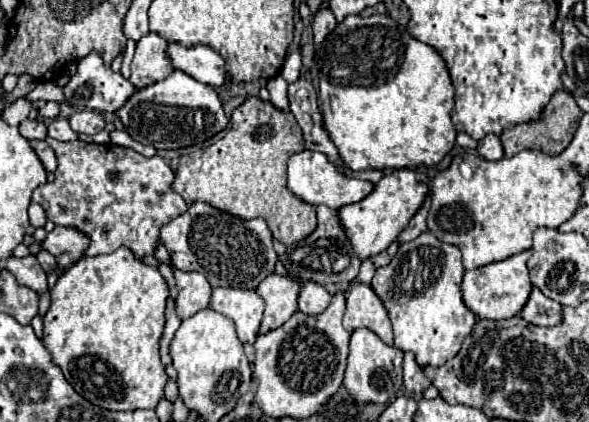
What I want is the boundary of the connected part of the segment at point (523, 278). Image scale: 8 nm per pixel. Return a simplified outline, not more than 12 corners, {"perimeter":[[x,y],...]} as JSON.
{"perimeter":[[532,251],[466,271],[462,297],[480,319],[518,315],[532,291]]}

